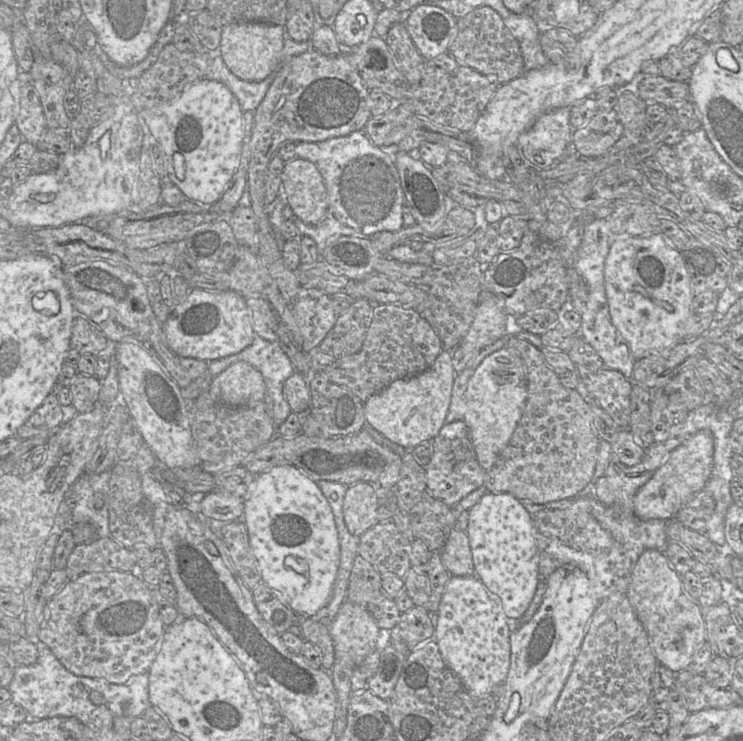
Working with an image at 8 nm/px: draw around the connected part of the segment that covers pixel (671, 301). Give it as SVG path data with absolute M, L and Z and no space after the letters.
M664 233L619 237L610 246L604 281L612 323L628 343L635 360L655 352L667 351L685 340L685 322L694 314L694 295L683 256Z

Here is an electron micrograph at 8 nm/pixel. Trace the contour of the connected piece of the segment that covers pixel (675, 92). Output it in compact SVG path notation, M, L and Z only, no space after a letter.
M644 75L639 83L639 95L646 102L657 102L668 110L690 101L688 82L669 80L662 75Z

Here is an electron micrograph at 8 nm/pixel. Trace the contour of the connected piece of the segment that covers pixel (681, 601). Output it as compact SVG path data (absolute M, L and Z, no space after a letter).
M646 549L640 555L632 571L626 595L638 619L646 630L652 651L658 663L668 667L674 672L688 669L695 652L706 639L703 609L685 593L682 576L670 565L664 551Z

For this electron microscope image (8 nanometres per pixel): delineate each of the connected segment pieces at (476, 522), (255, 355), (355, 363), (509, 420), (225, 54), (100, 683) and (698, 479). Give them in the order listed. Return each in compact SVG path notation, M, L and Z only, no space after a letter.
M485 493L469 510L469 538L475 575L497 595L504 613L519 619L529 607L539 582L538 547L531 515L510 493Z
M255 333L252 343L249 346L247 346L245 349L240 351L239 353L232 354L223 358L212 359L210 361L207 361L208 372L212 375L212 377L215 377L218 374L220 374L222 371L224 371L227 367L229 367L231 364L240 361L252 365L262 374L266 386L266 393L264 398L266 411L267 408L270 409L273 422L275 426L278 428L285 421L287 416L291 412L293 412L290 409L290 405L288 404L288 401L286 400L283 394L284 382L295 371L289 357L280 348L280 346L277 343L271 343Z
M398 304L374 305L361 349L355 354L335 359L322 370L331 382L347 386L365 402L393 381L428 369L443 349L437 331L417 310Z
M508 346L488 355L475 370L466 390L464 422L480 466L488 471L508 445L524 413L528 389L524 362Z
M236 22L223 26L217 52L228 69L246 81L262 81L276 72L282 62L282 50L286 37L285 27L265 22Z
M148 672L131 676L123 684L113 684L102 678L85 677L80 681L90 691L101 693L113 716L137 718L151 706L148 696Z
M702 430L676 448L653 476L637 491L633 499L635 514L642 520L675 518L679 509L698 494L707 484L713 466L713 437L710 431Z

